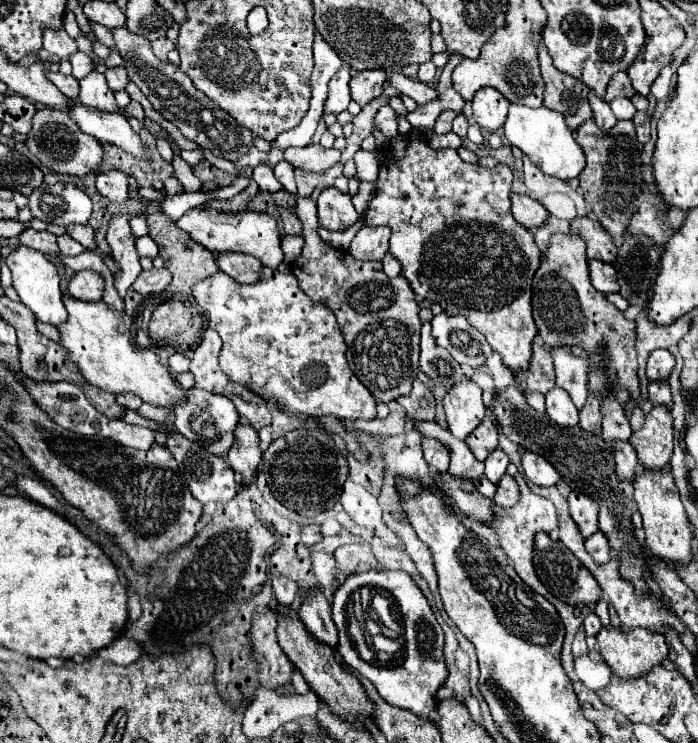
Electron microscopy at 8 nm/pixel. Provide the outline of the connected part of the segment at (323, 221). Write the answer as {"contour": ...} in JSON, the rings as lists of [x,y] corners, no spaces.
{"contour":[[[325,188],[317,200],[319,224],[327,230],[347,230],[357,220],[359,214],[351,202],[349,194],[341,194],[337,188]]]}

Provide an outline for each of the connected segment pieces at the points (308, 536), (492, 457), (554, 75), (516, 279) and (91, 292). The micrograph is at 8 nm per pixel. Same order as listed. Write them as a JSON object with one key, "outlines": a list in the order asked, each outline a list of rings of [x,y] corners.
{"outlines":[[[[309,524],[309,526],[303,526],[301,528],[301,542],[311,546],[311,544],[317,544],[321,542],[323,536],[321,536],[321,526],[319,524]]],[[[495,448],[495,450],[487,456],[487,460],[485,460],[485,476],[487,476],[493,484],[497,484],[497,482],[501,480],[501,476],[505,474],[507,464],[509,464],[509,456],[507,456],[501,448]]],[[[543,42],[539,44],[539,64],[545,80],[545,106],[555,112],[561,112],[567,128],[575,132],[585,120],[593,116],[587,102],[589,88],[585,88],[585,84],[581,84],[573,76],[561,74],[553,66],[553,60]]],[[[411,132],[405,140],[405,154],[397,158],[387,144],[379,152],[381,168],[377,178],[377,192],[365,212],[365,224],[389,226],[389,252],[401,262],[401,274],[411,284],[417,300],[429,300],[443,306],[451,316],[465,316],[501,354],[503,364],[521,374],[529,370],[531,344],[537,336],[537,326],[531,316],[531,280],[541,262],[541,252],[533,234],[521,226],[511,214],[511,180],[513,172],[505,164],[495,168],[481,168],[459,158],[457,150],[433,150],[421,132]]],[[[83,270],[83,272],[77,272],[69,280],[69,294],[75,300],[99,302],[101,296],[103,296],[103,286],[105,286],[105,280],[103,280],[103,276],[99,272]]]]}

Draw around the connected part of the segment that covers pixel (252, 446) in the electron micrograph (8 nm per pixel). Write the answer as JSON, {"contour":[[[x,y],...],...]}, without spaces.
{"contour":[[[241,422],[237,426],[237,440],[233,442],[233,448],[229,448],[227,452],[227,462],[241,476],[243,484],[255,478],[261,462],[261,450],[257,430],[249,428],[249,424]]]}

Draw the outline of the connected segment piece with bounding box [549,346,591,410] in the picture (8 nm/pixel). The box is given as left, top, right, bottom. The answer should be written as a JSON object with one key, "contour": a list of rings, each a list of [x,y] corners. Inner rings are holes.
{"contour":[[[557,346],[549,350],[555,362],[555,374],[557,374],[557,386],[565,388],[569,396],[573,398],[575,406],[581,410],[585,404],[585,398],[589,394],[587,382],[589,382],[589,368],[591,360],[587,354],[575,356],[571,350]]]}

